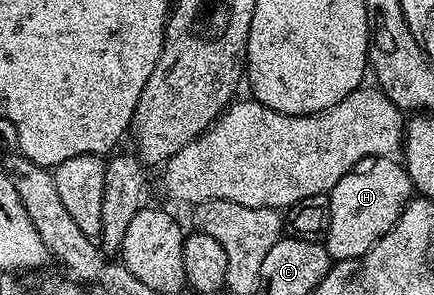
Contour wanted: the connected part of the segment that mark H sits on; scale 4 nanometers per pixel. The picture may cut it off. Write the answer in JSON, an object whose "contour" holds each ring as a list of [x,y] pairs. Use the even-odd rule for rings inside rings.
{"contour":[[[377,157],[362,171],[346,173],[331,188],[329,196],[331,218],[325,244],[332,262],[337,262],[368,253],[391,230],[393,223],[397,223],[413,190],[407,170],[400,162],[398,165],[391,157]]]}

